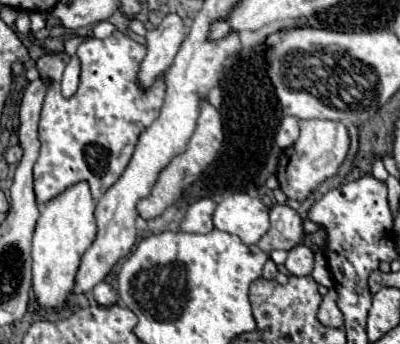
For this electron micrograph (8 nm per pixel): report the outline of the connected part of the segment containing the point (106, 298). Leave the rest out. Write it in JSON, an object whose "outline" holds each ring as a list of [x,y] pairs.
{"outline":[[[104,281],[98,283],[92,293],[94,293],[94,299],[96,299],[98,305],[110,307],[110,305],[116,305],[116,303],[118,303],[118,293],[116,293],[116,289],[114,289],[112,285],[104,283]]]}

